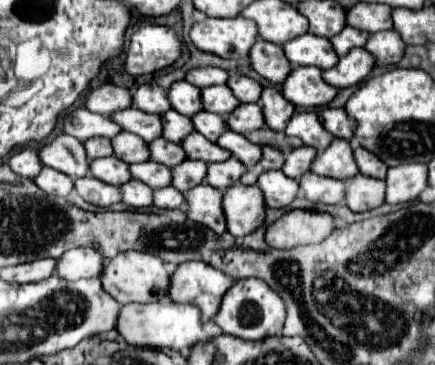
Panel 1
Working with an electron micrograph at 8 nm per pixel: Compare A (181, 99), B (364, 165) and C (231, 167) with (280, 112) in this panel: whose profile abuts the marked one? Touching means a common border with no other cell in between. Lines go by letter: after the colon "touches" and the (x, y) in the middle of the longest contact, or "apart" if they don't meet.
A: apart
B: apart
C: apart

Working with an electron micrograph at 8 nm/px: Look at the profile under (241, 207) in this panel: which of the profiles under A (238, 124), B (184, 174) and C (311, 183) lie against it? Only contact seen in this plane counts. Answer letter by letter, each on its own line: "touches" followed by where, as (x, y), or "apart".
A: apart
B: apart
C: apart

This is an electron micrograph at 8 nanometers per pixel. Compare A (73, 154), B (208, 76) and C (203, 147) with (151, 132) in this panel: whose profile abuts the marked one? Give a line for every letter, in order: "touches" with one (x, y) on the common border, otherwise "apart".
A: apart
B: apart
C: apart

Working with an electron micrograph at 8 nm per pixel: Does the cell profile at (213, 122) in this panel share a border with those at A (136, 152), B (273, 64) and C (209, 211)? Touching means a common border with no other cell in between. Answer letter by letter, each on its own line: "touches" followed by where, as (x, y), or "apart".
A: apart
B: apart
C: apart

